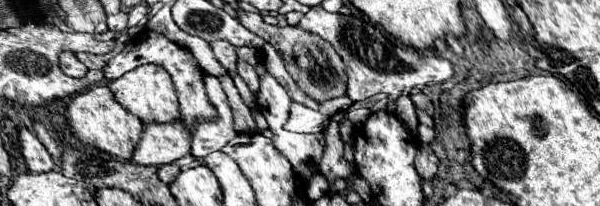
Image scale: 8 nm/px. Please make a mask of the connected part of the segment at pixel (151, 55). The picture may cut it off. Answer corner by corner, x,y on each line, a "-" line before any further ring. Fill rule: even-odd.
142,31
140,35
132,37
128,41
128,45
114,59
110,59
110,63
104,67
104,77
114,81
114,79
122,77
126,71
136,69
142,63
156,63
172,75
172,81
176,85
176,93
178,93
178,99
180,99
182,123
186,125
188,131
192,131
194,121
198,121
200,117
212,117
212,113
216,113
216,109
212,109
212,105
208,105
208,97
206,97
206,91
204,91
204,83
202,83
202,71
200,71
196,59
188,53
188,49
176,45
174,41
170,41
168,37
164,37
158,31

